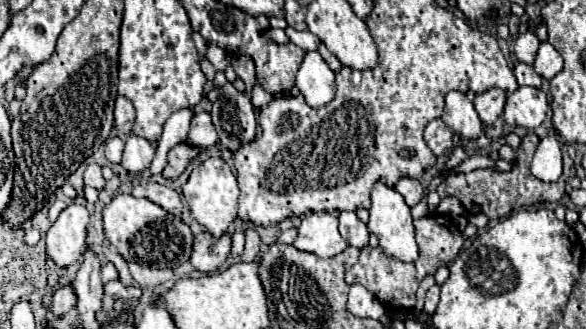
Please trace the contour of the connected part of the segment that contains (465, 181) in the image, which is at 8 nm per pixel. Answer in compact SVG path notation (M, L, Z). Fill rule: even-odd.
M528 132L522 138L520 148L516 150L514 168L510 172L498 174L498 172L486 168L486 170L474 170L470 174L448 176L446 178L446 192L450 196L456 196L468 214L484 212L490 220L506 218L514 208L520 208L520 206L532 206L536 202L558 202L564 196L566 176L562 176L558 182L552 182L552 184L546 184L546 182L534 178L530 174L530 160L536 152L536 146L538 146L538 136L534 132Z

